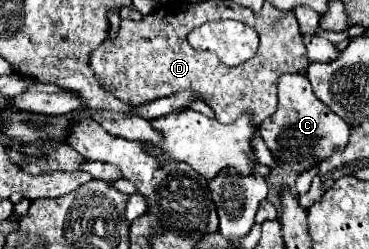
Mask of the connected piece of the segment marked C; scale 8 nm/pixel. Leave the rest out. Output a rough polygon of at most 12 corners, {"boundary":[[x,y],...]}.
{"boundary":[[304,74],[278,78],[260,136],[302,174],[348,144],[346,120]]}

